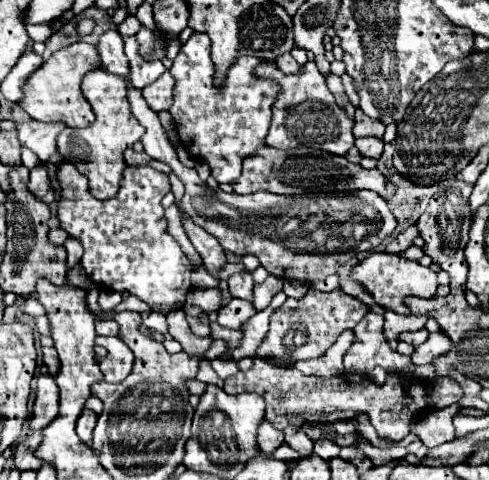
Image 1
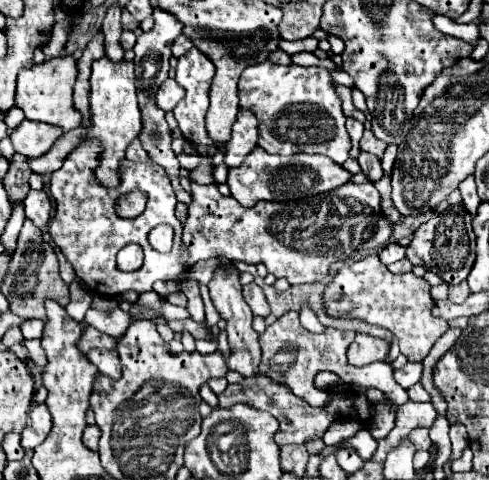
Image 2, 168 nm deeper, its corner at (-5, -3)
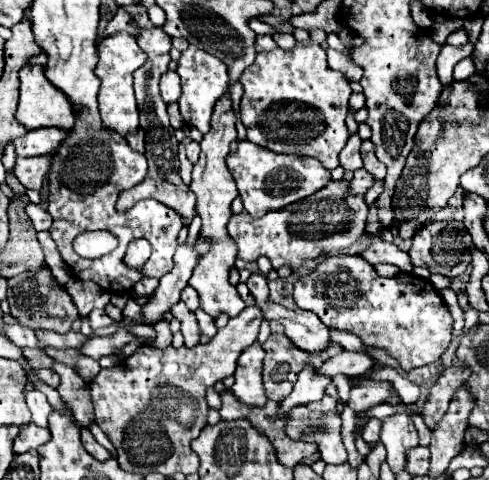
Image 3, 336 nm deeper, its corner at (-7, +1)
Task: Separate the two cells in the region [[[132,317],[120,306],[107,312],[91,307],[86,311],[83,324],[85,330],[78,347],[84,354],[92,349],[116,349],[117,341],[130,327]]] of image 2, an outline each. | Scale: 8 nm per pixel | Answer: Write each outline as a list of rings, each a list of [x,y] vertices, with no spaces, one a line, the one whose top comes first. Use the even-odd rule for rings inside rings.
[[[120,306],[107,312],[91,307],[86,311],[83,324],[120,340],[120,336],[130,327],[131,321],[130,313],[124,312]]]
[[[85,325],[83,338],[80,338],[78,347],[84,354],[88,354],[92,349],[116,349],[117,341],[113,336]]]

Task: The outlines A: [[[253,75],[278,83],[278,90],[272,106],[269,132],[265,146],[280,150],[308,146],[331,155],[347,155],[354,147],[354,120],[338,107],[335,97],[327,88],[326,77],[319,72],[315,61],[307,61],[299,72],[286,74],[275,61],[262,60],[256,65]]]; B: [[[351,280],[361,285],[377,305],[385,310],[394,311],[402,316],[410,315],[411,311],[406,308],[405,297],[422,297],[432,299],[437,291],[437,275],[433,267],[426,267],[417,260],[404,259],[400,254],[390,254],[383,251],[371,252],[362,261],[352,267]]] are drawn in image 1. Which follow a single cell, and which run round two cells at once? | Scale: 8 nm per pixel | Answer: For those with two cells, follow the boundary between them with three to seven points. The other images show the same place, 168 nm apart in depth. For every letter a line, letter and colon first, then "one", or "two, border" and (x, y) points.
A: one
B: one

